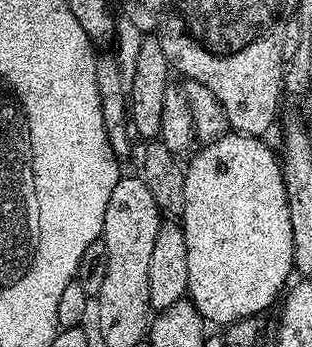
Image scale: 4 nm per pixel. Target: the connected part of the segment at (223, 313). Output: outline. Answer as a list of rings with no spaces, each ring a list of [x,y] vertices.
[[[227,133],[219,137],[219,141],[204,144],[189,167],[187,163],[184,168],[185,204],[179,223],[184,228],[187,245],[187,298],[209,325],[228,325],[260,316],[260,311],[278,302],[290,282],[289,275],[294,274],[291,216],[287,214],[287,193],[281,165],[274,148],[272,151],[265,142],[261,137]]]

